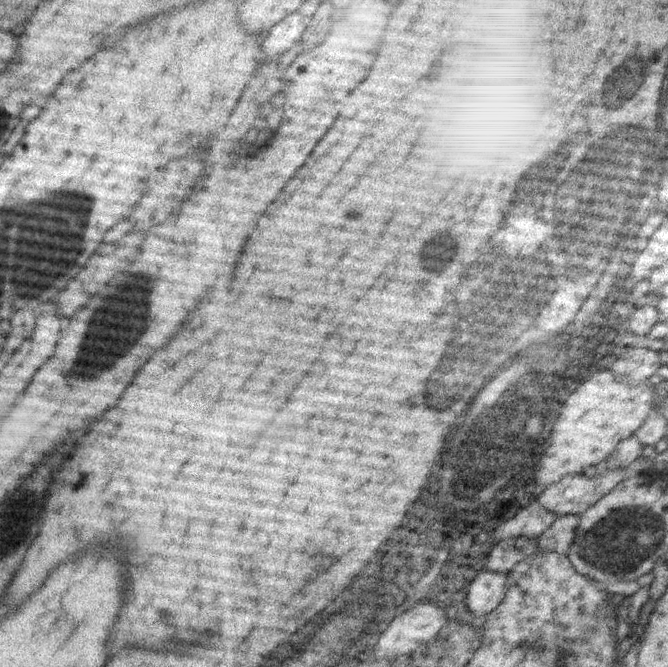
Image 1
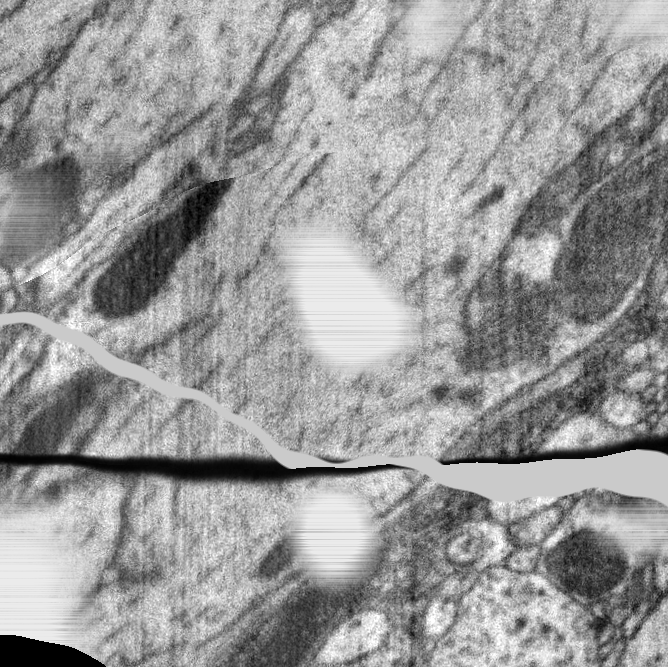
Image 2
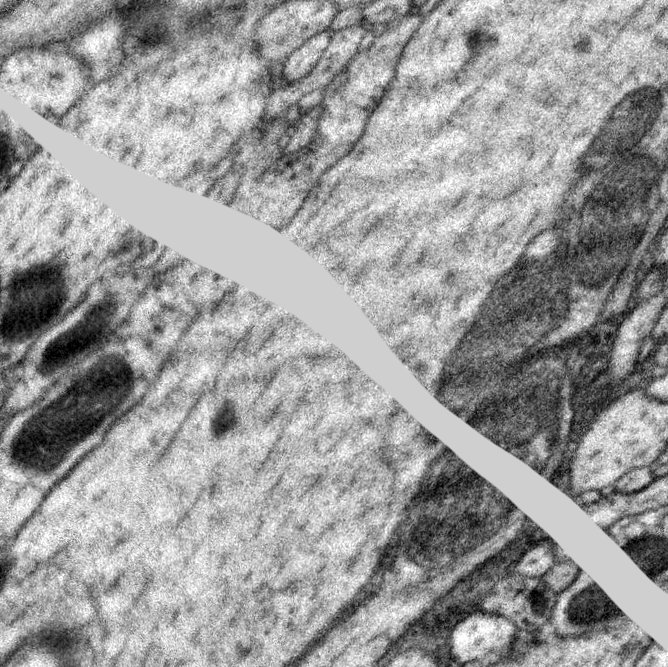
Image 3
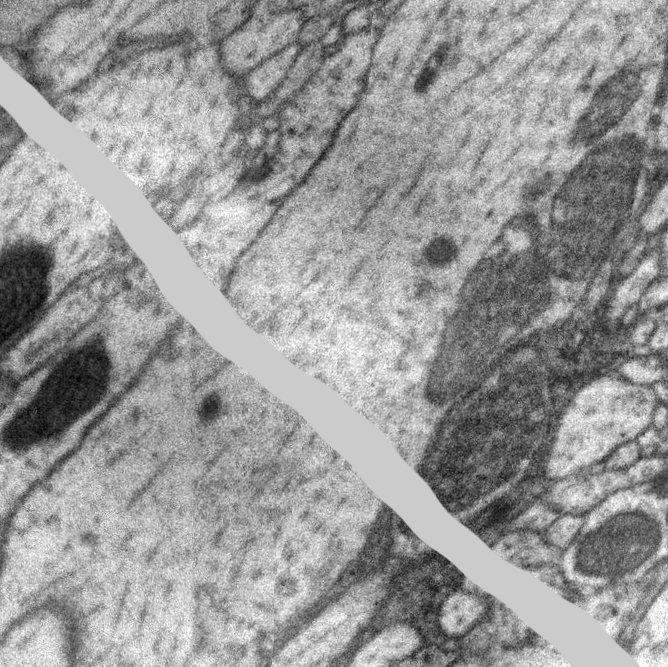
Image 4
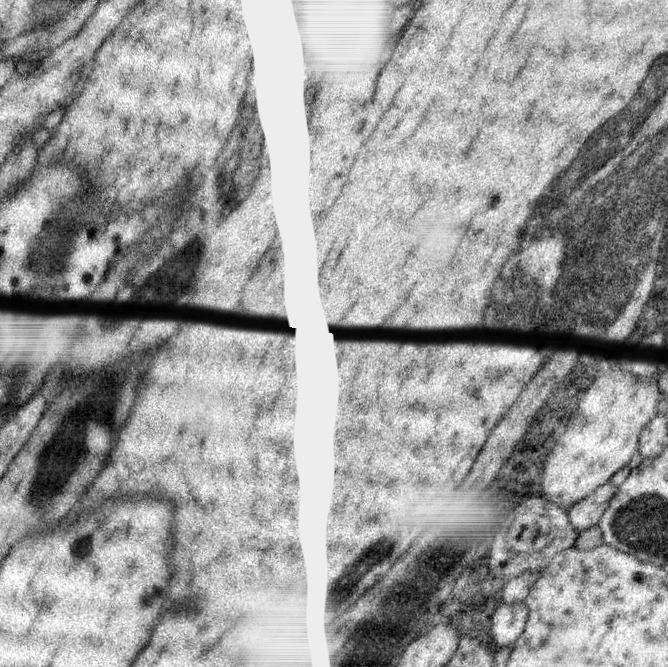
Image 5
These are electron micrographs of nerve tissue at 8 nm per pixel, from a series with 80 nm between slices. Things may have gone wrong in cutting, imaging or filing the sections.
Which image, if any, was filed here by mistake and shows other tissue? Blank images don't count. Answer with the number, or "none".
none

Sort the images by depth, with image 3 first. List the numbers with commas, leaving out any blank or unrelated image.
3, 4, 1, 2, 5

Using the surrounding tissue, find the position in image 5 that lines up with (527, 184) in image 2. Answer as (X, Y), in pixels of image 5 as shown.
(523, 188)

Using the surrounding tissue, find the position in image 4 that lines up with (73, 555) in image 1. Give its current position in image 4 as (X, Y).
(45, 588)

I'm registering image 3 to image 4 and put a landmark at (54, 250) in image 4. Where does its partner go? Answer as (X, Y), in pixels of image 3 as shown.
(80, 247)

